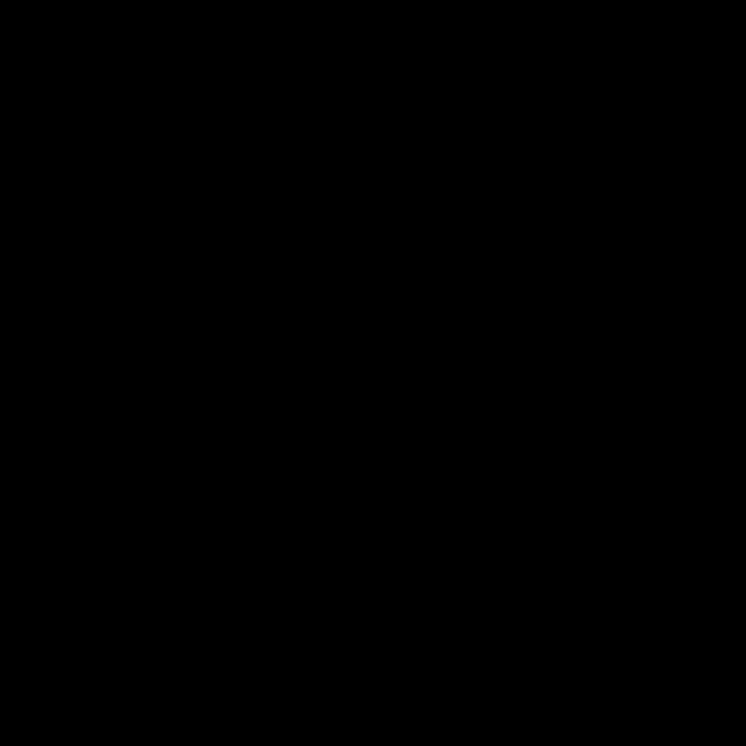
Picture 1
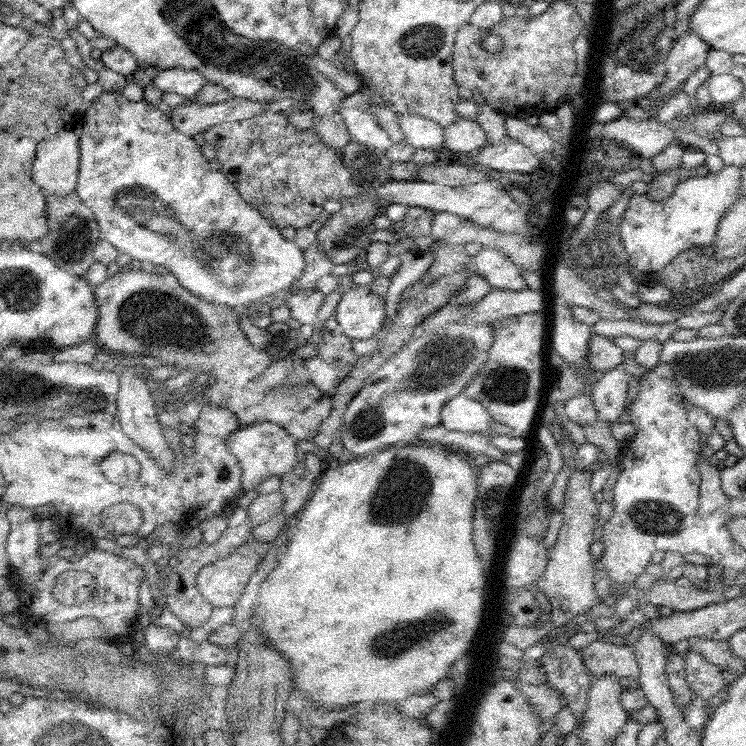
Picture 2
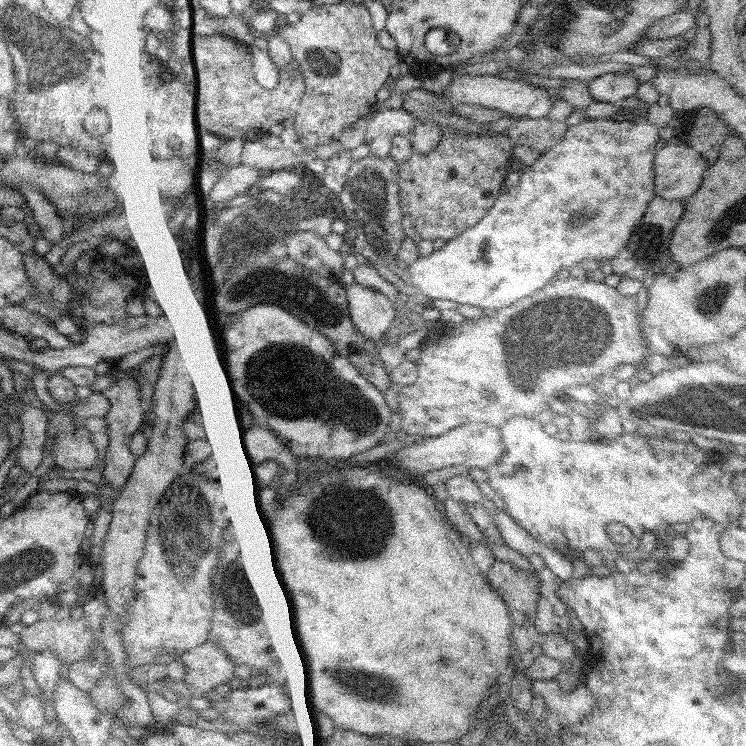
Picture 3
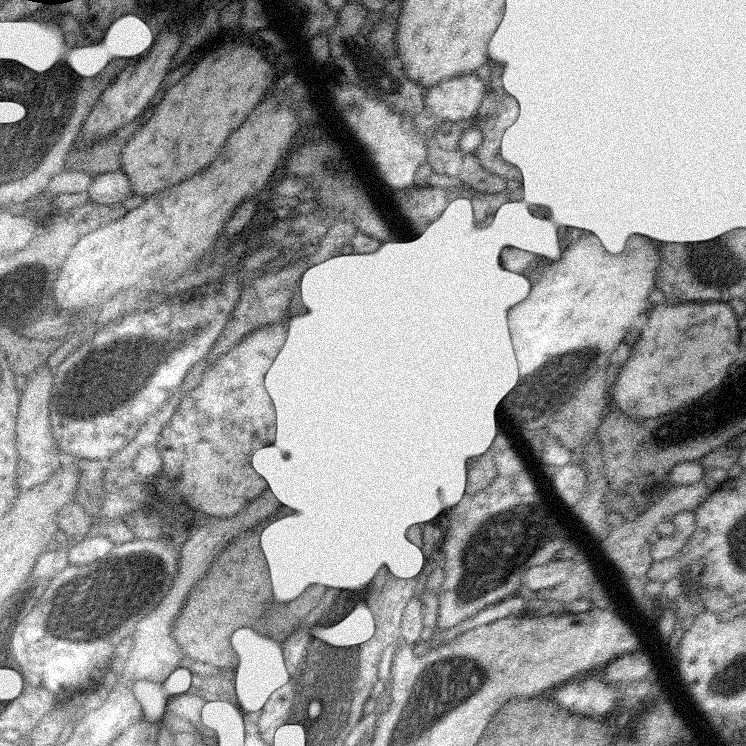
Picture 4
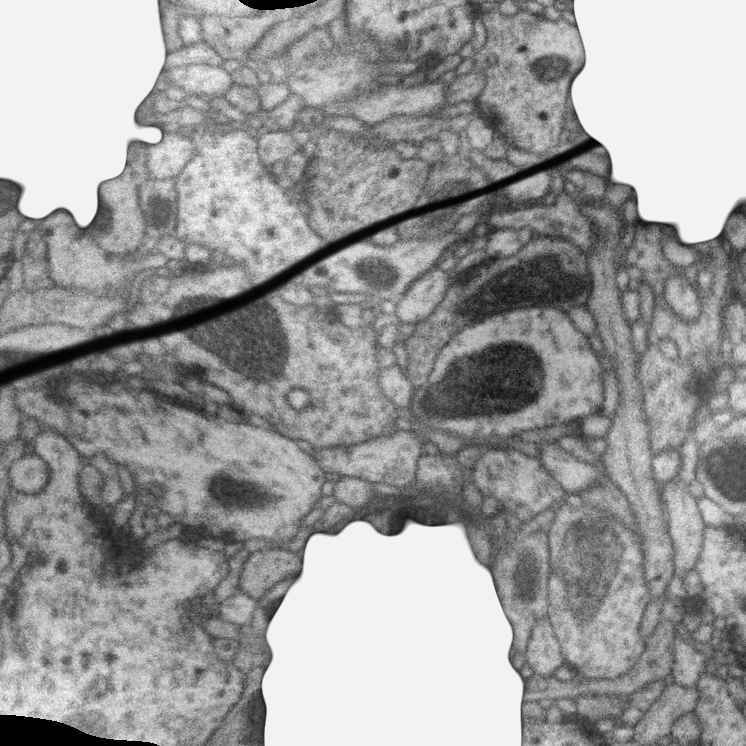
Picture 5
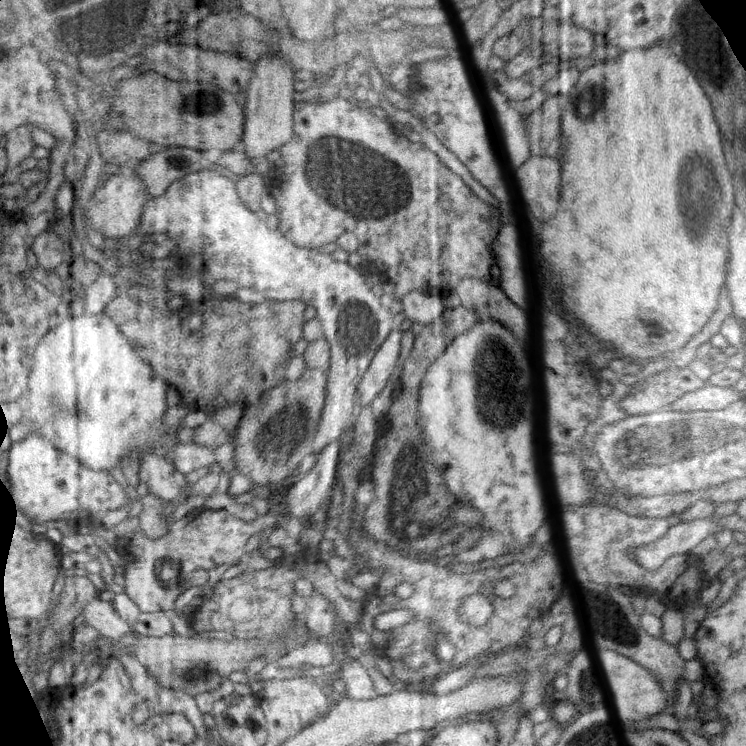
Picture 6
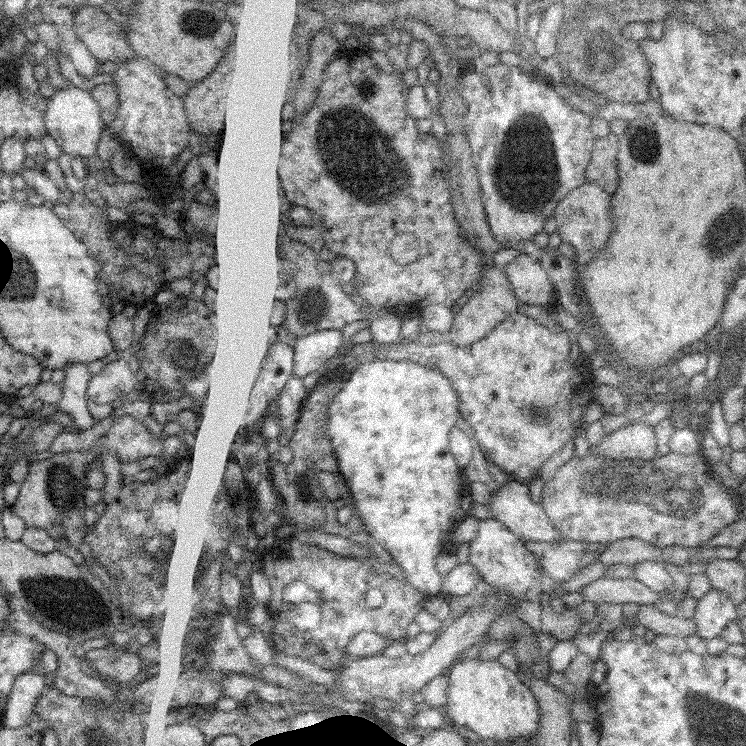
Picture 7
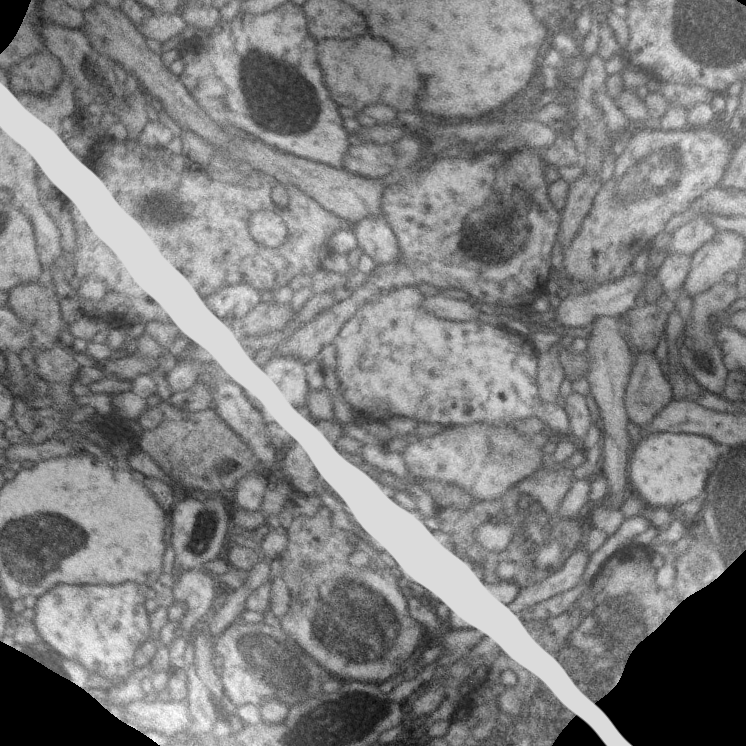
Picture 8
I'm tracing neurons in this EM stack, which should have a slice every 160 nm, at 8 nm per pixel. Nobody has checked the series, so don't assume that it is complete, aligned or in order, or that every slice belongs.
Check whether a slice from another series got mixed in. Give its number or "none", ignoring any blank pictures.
4

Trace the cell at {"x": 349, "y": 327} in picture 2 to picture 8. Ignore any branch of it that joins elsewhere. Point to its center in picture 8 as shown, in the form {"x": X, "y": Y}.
{"x": 285, "y": 374}

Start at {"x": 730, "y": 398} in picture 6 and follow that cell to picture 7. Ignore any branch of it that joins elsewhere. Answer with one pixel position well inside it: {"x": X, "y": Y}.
{"x": 635, "y": 443}

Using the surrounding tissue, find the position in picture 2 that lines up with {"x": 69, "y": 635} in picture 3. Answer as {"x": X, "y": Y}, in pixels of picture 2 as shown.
{"x": 626, "y": 591}

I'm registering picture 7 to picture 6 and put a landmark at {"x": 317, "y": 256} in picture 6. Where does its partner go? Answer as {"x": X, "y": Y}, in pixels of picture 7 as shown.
{"x": 293, "y": 223}

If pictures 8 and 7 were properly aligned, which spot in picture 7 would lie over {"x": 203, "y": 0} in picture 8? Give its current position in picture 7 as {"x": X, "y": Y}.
{"x": 540, "y": 49}

